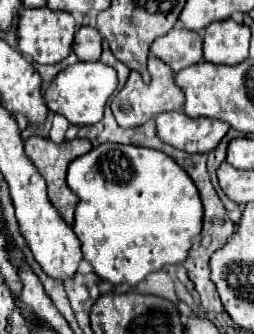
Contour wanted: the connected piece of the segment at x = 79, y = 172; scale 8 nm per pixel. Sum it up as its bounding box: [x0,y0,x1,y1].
[67,142,203,286]

